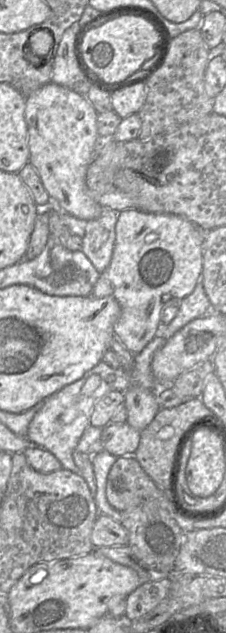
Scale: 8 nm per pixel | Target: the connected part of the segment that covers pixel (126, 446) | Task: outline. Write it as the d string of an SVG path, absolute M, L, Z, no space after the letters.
M128 423L108 424L102 432L104 451L116 457L133 456L140 443L141 431Z

